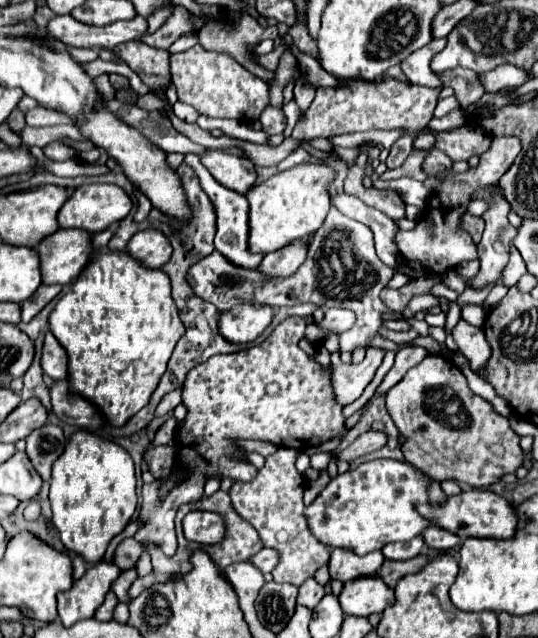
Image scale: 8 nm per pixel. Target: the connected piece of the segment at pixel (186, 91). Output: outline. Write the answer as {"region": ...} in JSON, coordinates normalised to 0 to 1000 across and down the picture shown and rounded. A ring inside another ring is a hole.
{"region":[[[372,67],[349,80],[316,86],[320,130],[327,133],[331,155],[357,165],[368,177],[387,183],[435,183],[450,193],[483,187],[494,165],[502,165],[498,130],[461,114],[442,96],[409,80],[383,80]]]}

